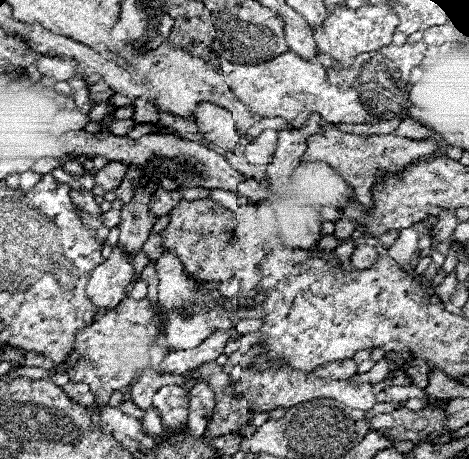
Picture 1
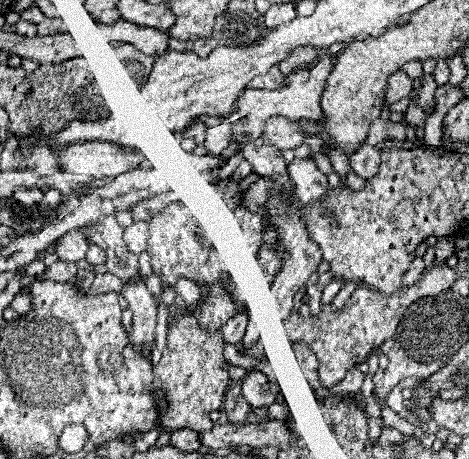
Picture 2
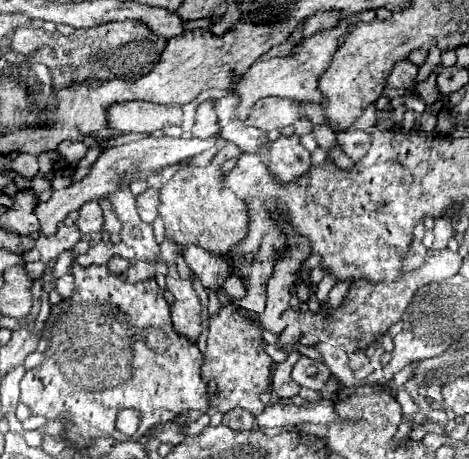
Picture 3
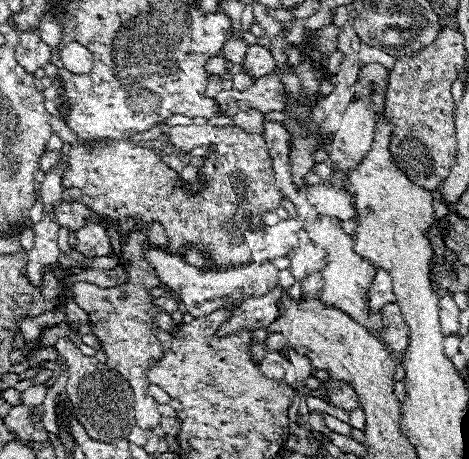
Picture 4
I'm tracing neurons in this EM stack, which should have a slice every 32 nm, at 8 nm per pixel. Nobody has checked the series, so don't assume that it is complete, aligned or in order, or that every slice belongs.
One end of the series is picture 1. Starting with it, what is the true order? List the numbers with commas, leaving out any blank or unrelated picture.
1, 3, 2, 4

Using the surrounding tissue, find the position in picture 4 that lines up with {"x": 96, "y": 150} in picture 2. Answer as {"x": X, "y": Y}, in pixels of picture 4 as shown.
{"x": 360, "y": 142}

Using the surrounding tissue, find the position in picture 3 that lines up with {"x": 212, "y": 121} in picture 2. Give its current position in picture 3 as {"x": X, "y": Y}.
{"x": 224, "y": 94}

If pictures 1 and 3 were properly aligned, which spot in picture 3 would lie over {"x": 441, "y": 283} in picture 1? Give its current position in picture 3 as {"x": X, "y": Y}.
{"x": 434, "y": 123}

